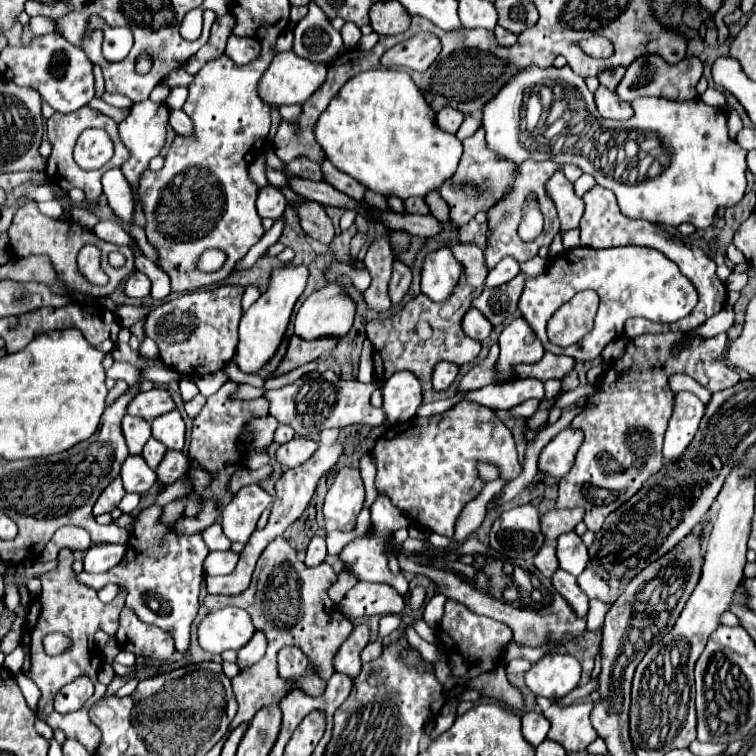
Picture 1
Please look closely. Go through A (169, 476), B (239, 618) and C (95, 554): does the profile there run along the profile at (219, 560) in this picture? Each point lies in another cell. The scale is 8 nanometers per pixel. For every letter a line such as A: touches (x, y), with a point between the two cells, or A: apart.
A: apart
B: apart
C: apart

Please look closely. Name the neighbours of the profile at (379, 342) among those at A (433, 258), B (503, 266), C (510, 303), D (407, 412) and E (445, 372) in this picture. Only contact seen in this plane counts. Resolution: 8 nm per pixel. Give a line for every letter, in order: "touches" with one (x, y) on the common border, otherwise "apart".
A: touches (456, 285)
B: touches (485, 278)
C: touches (478, 296)
D: touches (410, 372)
E: touches (441, 362)

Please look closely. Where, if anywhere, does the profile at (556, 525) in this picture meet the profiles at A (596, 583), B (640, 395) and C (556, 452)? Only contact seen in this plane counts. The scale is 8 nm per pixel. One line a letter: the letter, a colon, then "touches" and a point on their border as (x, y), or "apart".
A: apart
B: touches (573, 508)
C: apart

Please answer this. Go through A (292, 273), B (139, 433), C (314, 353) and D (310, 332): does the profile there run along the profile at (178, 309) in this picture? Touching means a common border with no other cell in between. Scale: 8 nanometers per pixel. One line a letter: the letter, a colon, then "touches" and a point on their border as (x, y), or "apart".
A: touches (237, 336)
B: apart
C: apart
D: apart

